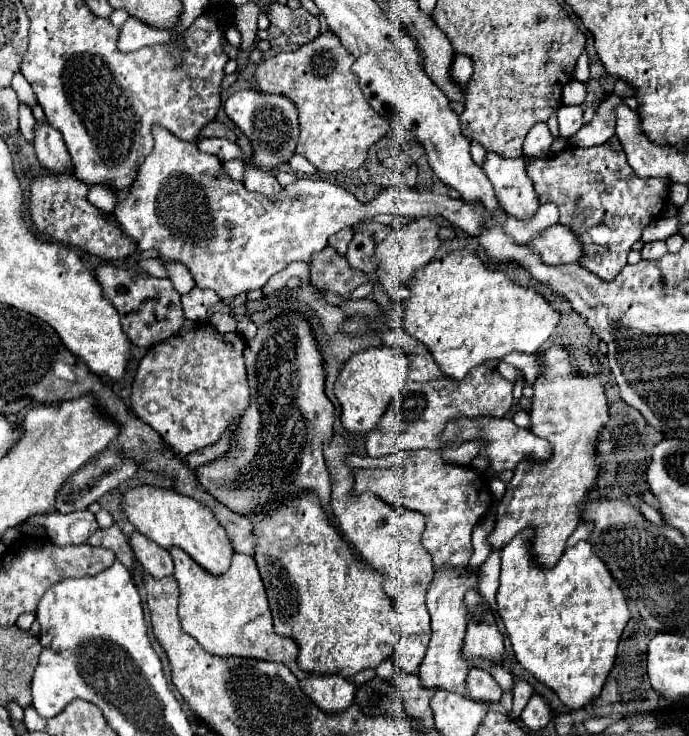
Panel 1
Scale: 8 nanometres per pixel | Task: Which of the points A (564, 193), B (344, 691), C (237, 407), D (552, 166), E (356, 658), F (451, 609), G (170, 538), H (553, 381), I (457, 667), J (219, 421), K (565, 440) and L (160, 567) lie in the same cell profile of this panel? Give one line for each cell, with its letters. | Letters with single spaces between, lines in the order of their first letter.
A D
B
C J
E
F I
G
H K
L

